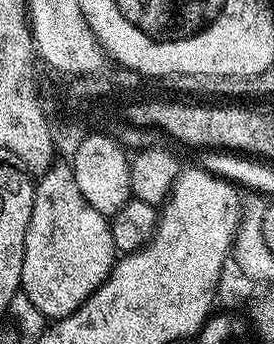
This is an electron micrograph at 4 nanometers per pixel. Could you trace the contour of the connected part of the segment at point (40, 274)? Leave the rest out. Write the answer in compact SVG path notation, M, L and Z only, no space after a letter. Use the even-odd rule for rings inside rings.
M55 160L49 170L35 182L33 209L25 233L24 267L21 268L21 292L35 304L47 320L62 320L74 313L107 280L118 258L109 220L104 218L80 193L73 166L66 160Z

